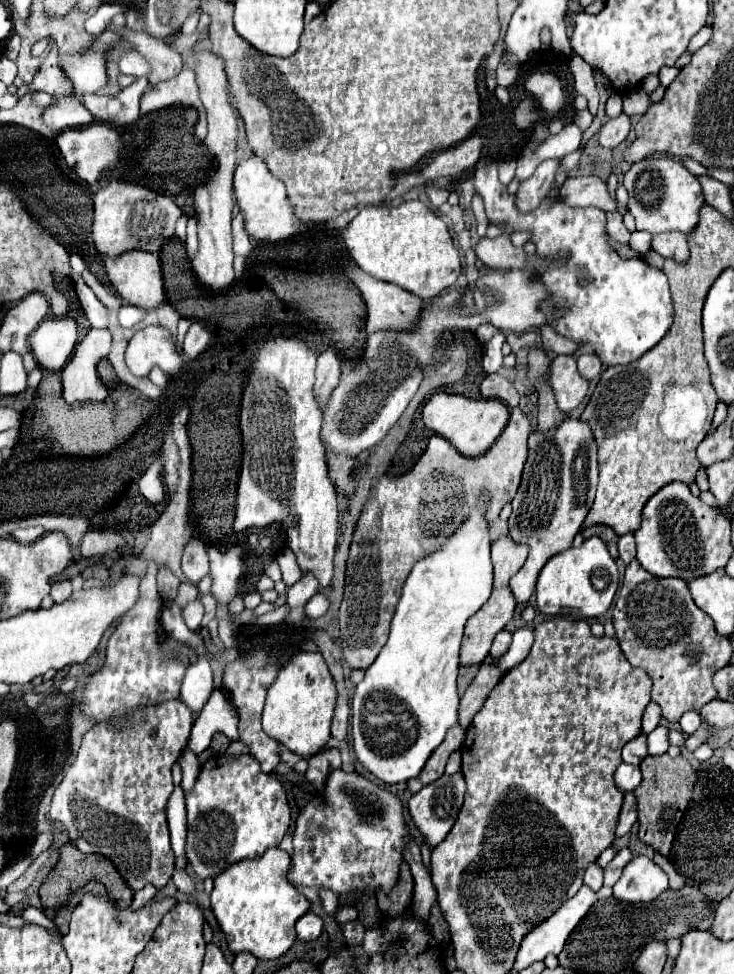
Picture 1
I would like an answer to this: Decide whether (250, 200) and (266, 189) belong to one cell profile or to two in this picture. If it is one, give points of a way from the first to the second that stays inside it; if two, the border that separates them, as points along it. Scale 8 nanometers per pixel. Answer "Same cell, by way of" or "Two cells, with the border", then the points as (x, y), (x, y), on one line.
Same cell, by way of (258, 196)

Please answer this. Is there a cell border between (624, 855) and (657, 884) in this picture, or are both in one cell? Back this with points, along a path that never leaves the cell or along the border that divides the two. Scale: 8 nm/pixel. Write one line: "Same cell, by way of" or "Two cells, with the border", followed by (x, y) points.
Two cells, with the border (612, 887), (617, 883), (617, 880), (619, 880), (621, 874), (623, 873), (623, 870), (625, 869), (625, 866), (633, 859), (634, 856)

